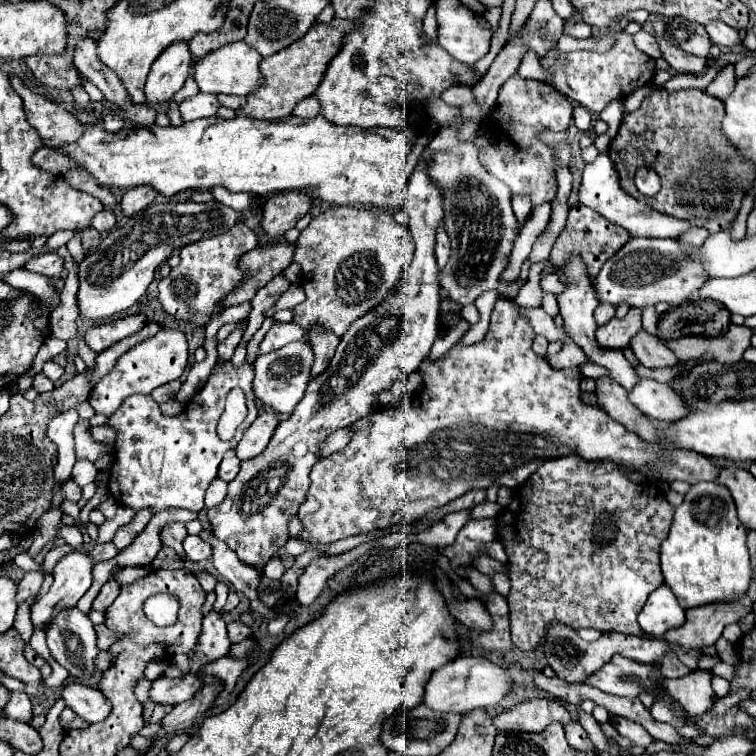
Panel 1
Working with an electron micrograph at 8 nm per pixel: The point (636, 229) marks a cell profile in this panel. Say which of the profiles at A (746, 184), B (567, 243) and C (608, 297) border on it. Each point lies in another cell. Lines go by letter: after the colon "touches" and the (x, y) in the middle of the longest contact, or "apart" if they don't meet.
A: touches (639, 199)
B: touches (606, 218)
C: touches (654, 237)

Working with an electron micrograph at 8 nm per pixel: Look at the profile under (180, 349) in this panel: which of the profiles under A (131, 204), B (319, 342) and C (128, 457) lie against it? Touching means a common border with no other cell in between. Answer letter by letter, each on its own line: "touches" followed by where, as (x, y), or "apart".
A: apart
B: apart
C: touches (126, 398)

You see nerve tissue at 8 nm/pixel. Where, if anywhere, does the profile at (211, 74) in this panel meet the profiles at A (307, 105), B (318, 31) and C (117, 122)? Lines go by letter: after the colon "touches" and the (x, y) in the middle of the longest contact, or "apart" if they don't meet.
A: apart
B: touches (261, 78)
C: apart

